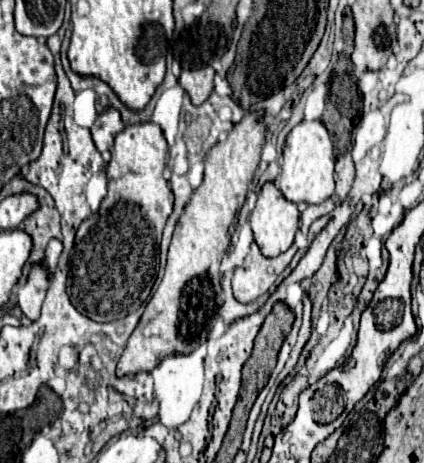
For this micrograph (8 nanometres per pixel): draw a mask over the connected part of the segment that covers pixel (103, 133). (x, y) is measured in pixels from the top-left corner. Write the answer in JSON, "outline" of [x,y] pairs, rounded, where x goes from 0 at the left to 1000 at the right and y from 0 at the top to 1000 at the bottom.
{"outline":[[[250,233],[241,246],[231,246],[222,272],[212,276],[217,285],[217,302],[231,320],[231,328],[259,324],[274,289],[283,289],[292,281],[292,263],[283,255],[283,242],[269,233]]]}

